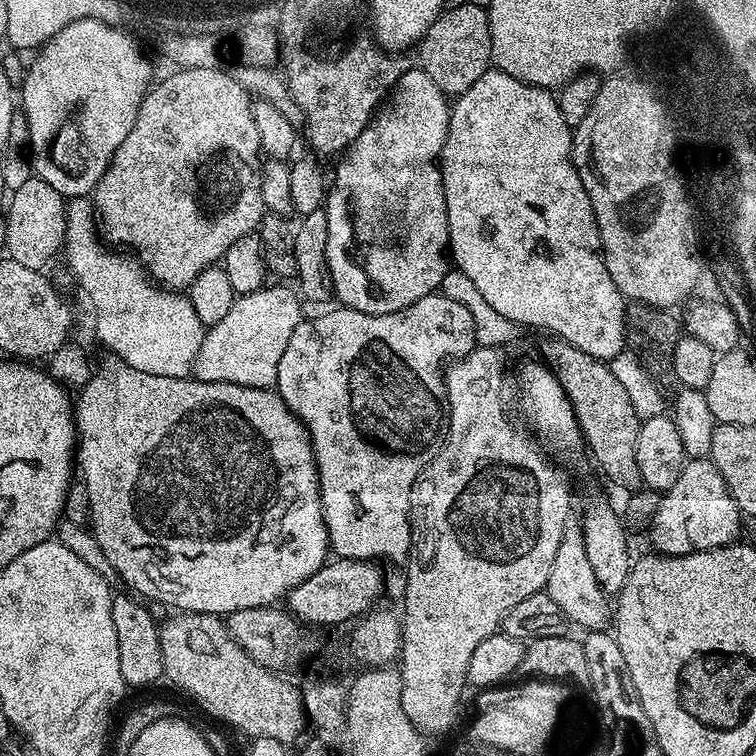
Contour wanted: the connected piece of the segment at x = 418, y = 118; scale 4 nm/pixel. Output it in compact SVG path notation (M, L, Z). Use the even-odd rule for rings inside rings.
M419 66L409 67L408 71L398 78L396 87L388 93L386 99L376 109L367 126L358 134L358 138L339 157L340 165L336 168L336 173L331 173L330 187L326 197L326 211L328 213L328 245L326 246L326 258L332 271L332 291L335 299L343 307L353 308L362 314L394 314L406 306L414 306L422 298L433 295L439 289L445 272L450 267L448 247L448 215L446 214L446 198L444 197L444 187L440 177L440 152L446 142L448 133L448 114L450 111L449 97L445 96L438 86L430 79L430 74L426 74Z

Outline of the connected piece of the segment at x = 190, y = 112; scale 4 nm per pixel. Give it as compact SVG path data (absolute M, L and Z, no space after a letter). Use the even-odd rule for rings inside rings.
M218 67L181 68L173 71L173 76L166 77L161 84L160 81L153 83L138 110L138 118L134 118L134 126L130 126L130 134L126 134L126 138L122 138L122 146L118 146L118 150L114 150L114 158L108 163L108 168L94 189L94 211L101 237L109 245L131 250L136 259L143 264L145 272L159 287L165 290L187 290L194 282L194 278L198 278L198 274L202 274L202 270L219 265L223 261L226 250L230 250L230 246L234 246L234 242L238 242L238 238L253 235L259 229L260 221L266 215L260 189L262 153L252 113L254 100L248 91L239 85L231 71L223 72Z

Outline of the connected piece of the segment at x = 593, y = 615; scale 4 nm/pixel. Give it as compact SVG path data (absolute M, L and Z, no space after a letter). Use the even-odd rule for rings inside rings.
M569 522L564 526L562 542L558 542L558 551L554 553L554 566L550 566L550 578L546 591L555 604L566 614L569 625L576 624L588 632L599 632L610 624L610 596L598 586L594 578L594 569L590 567L590 558L586 558L584 529L579 523Z

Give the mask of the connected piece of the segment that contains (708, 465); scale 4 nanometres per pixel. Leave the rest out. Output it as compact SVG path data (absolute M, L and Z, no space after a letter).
M689 459L678 482L660 496L660 505L650 525L652 544L662 556L685 556L737 543L742 513L722 482L722 474L710 459Z

